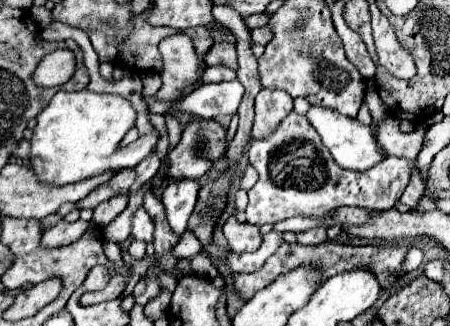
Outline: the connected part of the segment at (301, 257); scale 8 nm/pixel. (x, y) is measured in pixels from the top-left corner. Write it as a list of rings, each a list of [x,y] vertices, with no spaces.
[[[283,242],[277,252],[265,262],[265,266],[253,274],[233,274],[233,288],[239,294],[241,300],[249,300],[253,298],[255,292],[263,290],[267,284],[271,284],[279,274],[287,274],[299,266],[309,266],[309,268],[317,268],[321,272],[321,282],[325,282],[327,278],[347,272],[347,270],[355,270],[355,268],[365,268],[375,272],[375,278],[379,280],[379,284],[383,288],[389,288],[395,280],[395,272],[399,272],[405,254],[407,254],[409,246],[407,244],[393,244],[393,246],[347,246],[347,244],[333,244],[333,242],[325,242],[319,246],[301,246],[301,244],[287,244]]]

